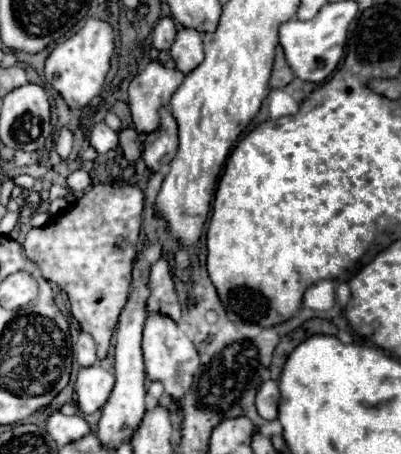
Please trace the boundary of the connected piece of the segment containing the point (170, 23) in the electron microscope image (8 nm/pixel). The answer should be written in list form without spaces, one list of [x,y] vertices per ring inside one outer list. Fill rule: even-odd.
[[[161,17],[159,23],[153,29],[153,47],[157,51],[169,49],[173,45],[173,41],[175,41],[175,35],[177,35],[175,21],[171,17]]]

